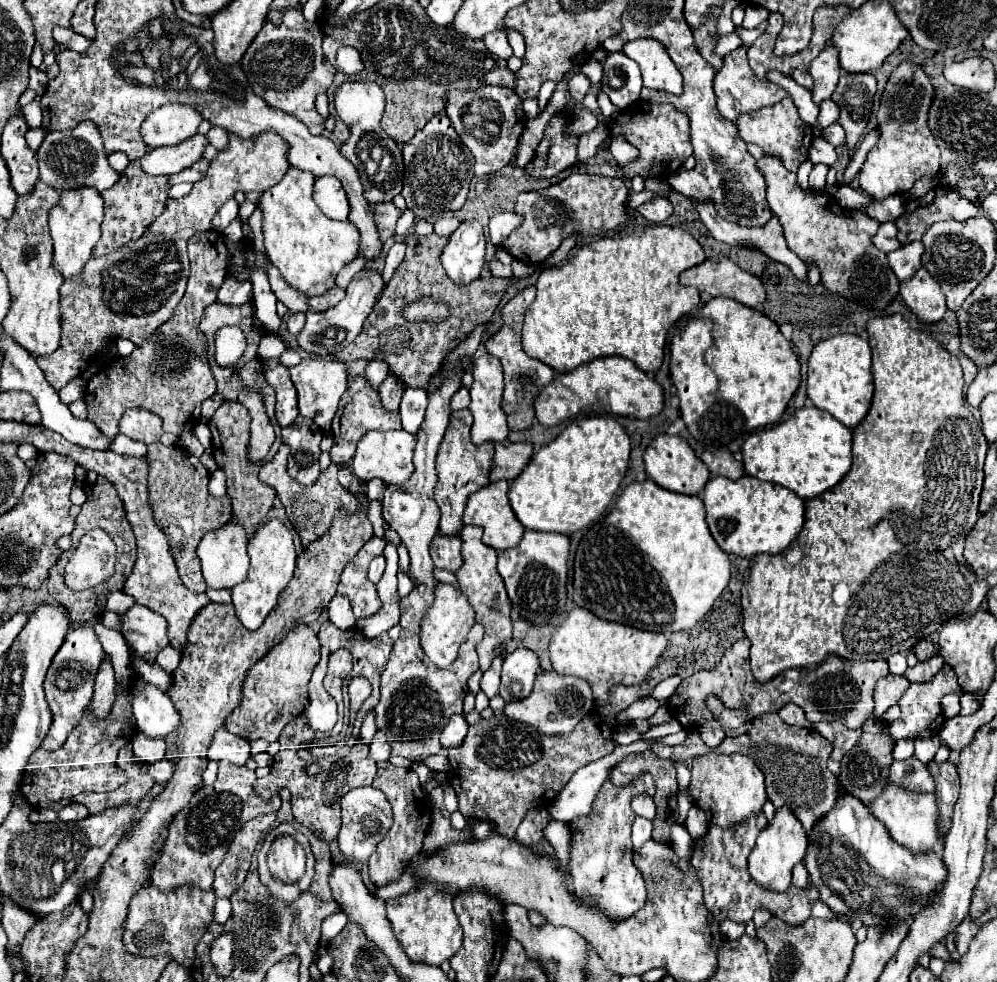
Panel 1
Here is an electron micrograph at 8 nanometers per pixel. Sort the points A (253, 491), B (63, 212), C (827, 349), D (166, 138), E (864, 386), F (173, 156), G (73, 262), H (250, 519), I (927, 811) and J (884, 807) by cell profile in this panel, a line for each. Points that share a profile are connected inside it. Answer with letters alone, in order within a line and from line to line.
A H
B G
C E
D
F
I J

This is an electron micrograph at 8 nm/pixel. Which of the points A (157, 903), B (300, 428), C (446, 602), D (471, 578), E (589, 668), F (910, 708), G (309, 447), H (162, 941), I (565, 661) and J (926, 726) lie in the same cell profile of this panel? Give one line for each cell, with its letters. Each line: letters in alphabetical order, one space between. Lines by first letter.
A H
B G
C
D
E I
F J

